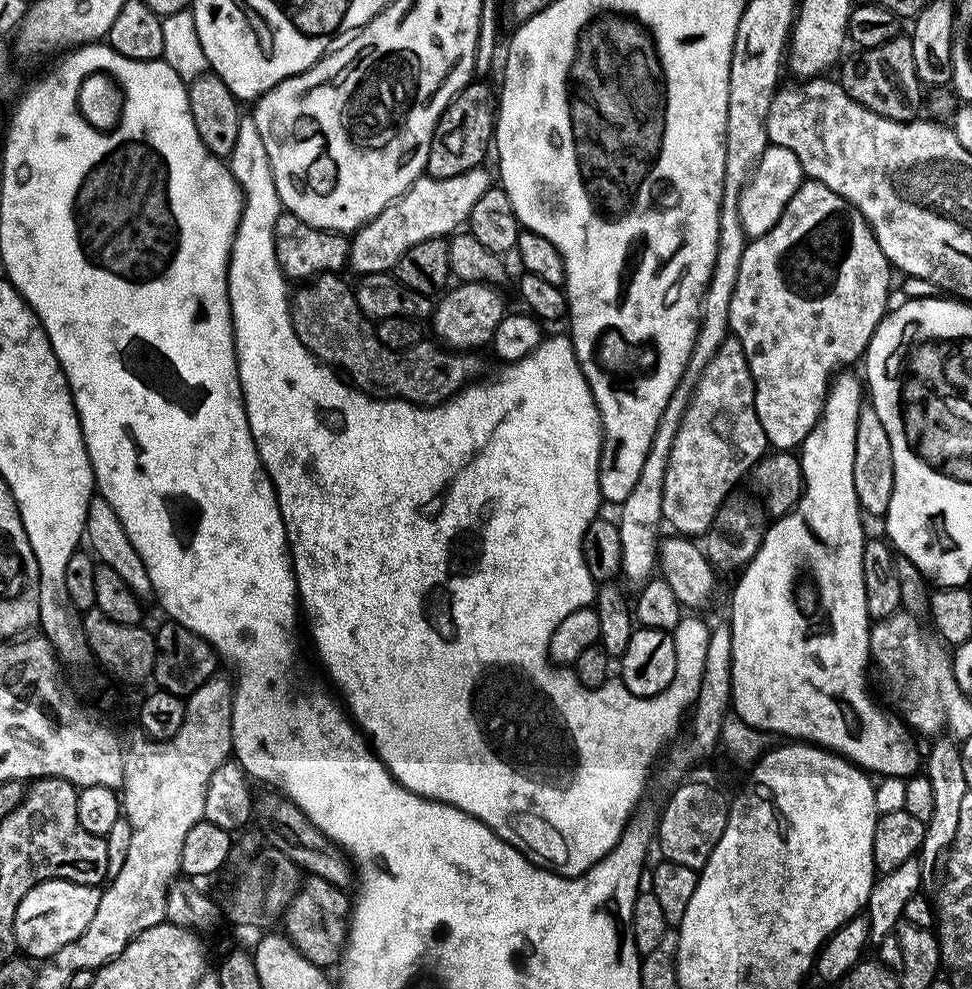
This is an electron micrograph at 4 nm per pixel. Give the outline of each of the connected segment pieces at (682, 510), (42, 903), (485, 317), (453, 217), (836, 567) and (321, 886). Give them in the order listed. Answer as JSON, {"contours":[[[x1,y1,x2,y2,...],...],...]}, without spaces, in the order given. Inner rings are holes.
{"contours":[[[735,338,724,340,700,375,692,401,688,403,674,438,670,462,666,462,662,510,667,527,669,524,672,527,669,529,679,535,703,537,720,507,733,495,732,487,743,476,745,479,769,451,762,422,758,422,755,389,754,378,740,343]],[[43,880,41,884,36,884,18,902,18,910,14,914,14,934,16,935,17,949,25,957,35,958,44,962,56,955,66,942,74,942,90,926,90,918,94,918,94,910,98,910,101,889,91,884,82,884,75,880]],[[463,282,455,286,449,287,435,301,430,317,431,335,441,345,453,350,480,350,476,348,482,347,483,344,484,347,491,345,494,330,498,330,498,322,502,322,506,314,501,289,490,284,465,284]],[[481,166,479,168,471,168,466,170,462,174,454,174,454,178,434,178,430,175,423,175,416,179,416,181,410,185,403,194,397,198,390,206,386,206,379,214,374,217,370,223,363,224,362,227,357,228,354,235,351,237,348,245,348,262,347,267,353,268,356,274,363,274,366,272,392,272,395,269,396,263,402,258,402,254,406,254,406,250,410,250,410,246,418,246,418,242,426,242,427,240,439,240,441,238,448,238,453,235,461,226,467,225,468,215,470,210,474,210,474,202,478,202,478,198,482,198,482,194,486,194,488,188,493,187,494,176,487,172,487,167]],[[844,370,833,379,828,397,824,403,822,414,810,430,810,434,804,439,804,443,798,449,800,469,804,475,804,491,800,494,800,501,795,508,784,516,777,516,765,527,762,546,758,554,745,564,739,573,740,581,732,592,732,698,731,707,735,715,747,722,750,726,759,728,761,732,775,734,780,738,795,738,800,742,807,742,829,752,836,752,839,756,857,764,869,774,881,772,884,776,902,776,909,778,917,775,922,764,922,756,916,753,916,744,913,733,909,731,903,720,893,714,887,707,879,708,874,697,868,693,868,672,870,676,870,617,866,610,866,586,862,586,862,550,866,533,864,533,864,520,862,509,858,502,858,494,854,490,854,434,858,434,858,414,861,404,865,403,866,392,862,387,862,380,852,373,852,370]],[[308,876,302,887,288,905,282,915,283,935,296,947,298,954,306,958,306,962,314,962,314,966,325,970,341,963,344,945,348,942,348,922,350,919,350,896,343,888,336,888,317,876]]]}

